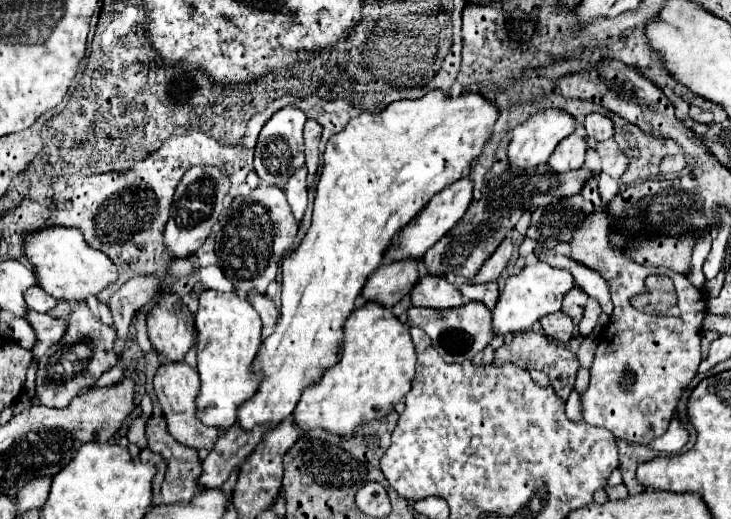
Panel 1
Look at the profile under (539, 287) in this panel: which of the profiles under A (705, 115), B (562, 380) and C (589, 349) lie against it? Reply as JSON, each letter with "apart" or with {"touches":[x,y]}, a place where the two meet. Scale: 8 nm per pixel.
{"A":"apart","B":{"touches":[522,332]},"C":"apart"}

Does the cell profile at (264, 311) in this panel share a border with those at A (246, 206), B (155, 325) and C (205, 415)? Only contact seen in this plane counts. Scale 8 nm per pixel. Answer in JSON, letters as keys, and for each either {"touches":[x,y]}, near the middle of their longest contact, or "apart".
{"A":{"touches":[255,291]},"B":"apart","C":{"touches":[254,309]}}

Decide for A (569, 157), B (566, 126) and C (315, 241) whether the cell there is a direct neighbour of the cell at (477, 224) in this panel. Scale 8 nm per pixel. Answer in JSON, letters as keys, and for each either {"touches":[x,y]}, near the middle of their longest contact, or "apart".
{"A":{"touches":[564,172]},"B":{"touches":[528,168]},"C":{"touches":[447,233]}}

